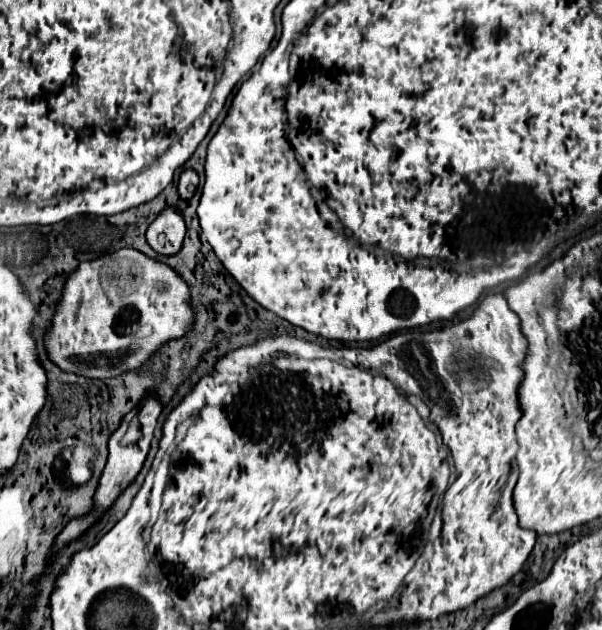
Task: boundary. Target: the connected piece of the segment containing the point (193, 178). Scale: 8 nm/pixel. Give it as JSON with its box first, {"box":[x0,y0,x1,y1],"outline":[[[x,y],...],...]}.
{"box":[177,169,199,201],"outline":[[[193,169],[183,171],[183,173],[181,173],[181,179],[179,179],[179,185],[177,185],[177,189],[179,189],[179,197],[181,197],[183,201],[189,201],[189,199],[195,195],[197,185],[199,185],[199,177],[197,177],[197,173],[195,173]]]}

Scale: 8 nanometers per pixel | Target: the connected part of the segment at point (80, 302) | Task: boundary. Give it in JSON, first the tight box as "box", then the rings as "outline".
{"box":[45,247,191,379],"outline":[[[127,247],[95,261],[85,261],[77,267],[75,273],[69,275],[63,297],[57,305],[57,313],[53,317],[53,329],[45,337],[45,345],[51,361],[63,371],[85,375],[89,379],[107,379],[147,363],[163,343],[179,339],[189,331],[189,319],[191,305],[189,287],[185,281],[171,267]]]}

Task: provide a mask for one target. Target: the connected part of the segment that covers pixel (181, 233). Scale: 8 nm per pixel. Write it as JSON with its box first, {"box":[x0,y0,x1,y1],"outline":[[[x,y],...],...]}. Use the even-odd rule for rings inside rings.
{"box":[147,207,185,255],"outline":[[[167,207],[147,229],[147,243],[161,255],[175,255],[185,237],[185,223],[177,209]],[[163,235],[163,241],[159,239]]]}

